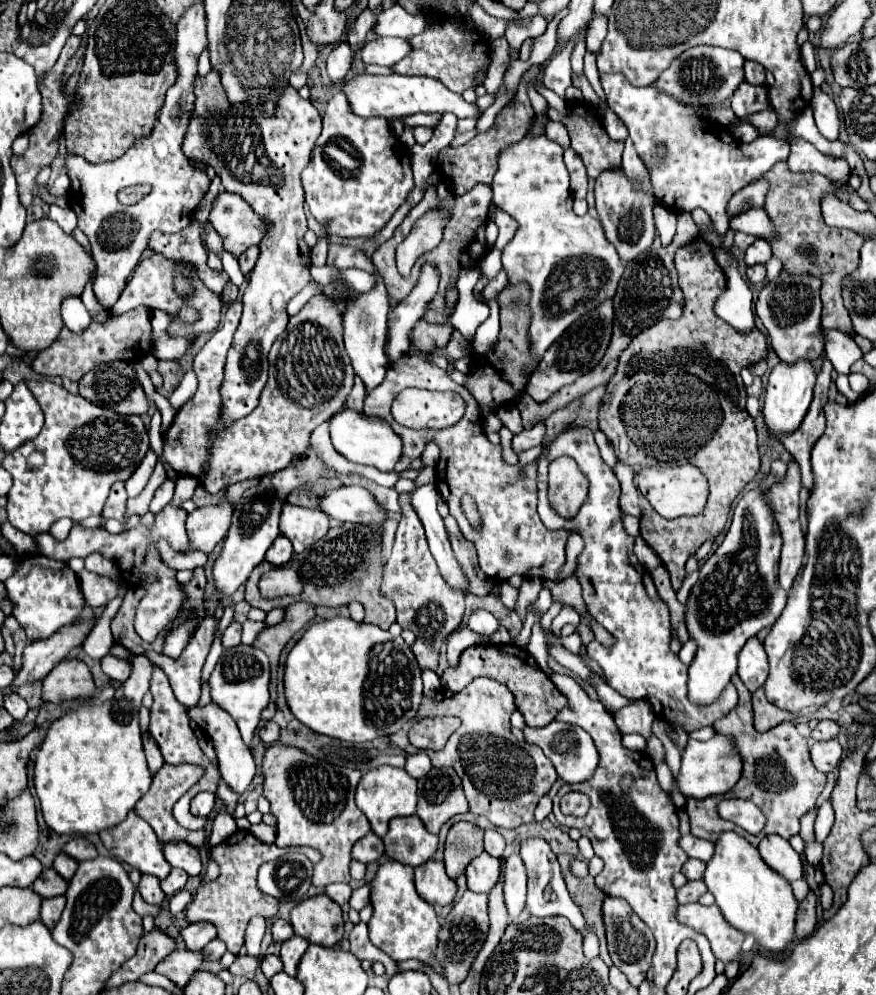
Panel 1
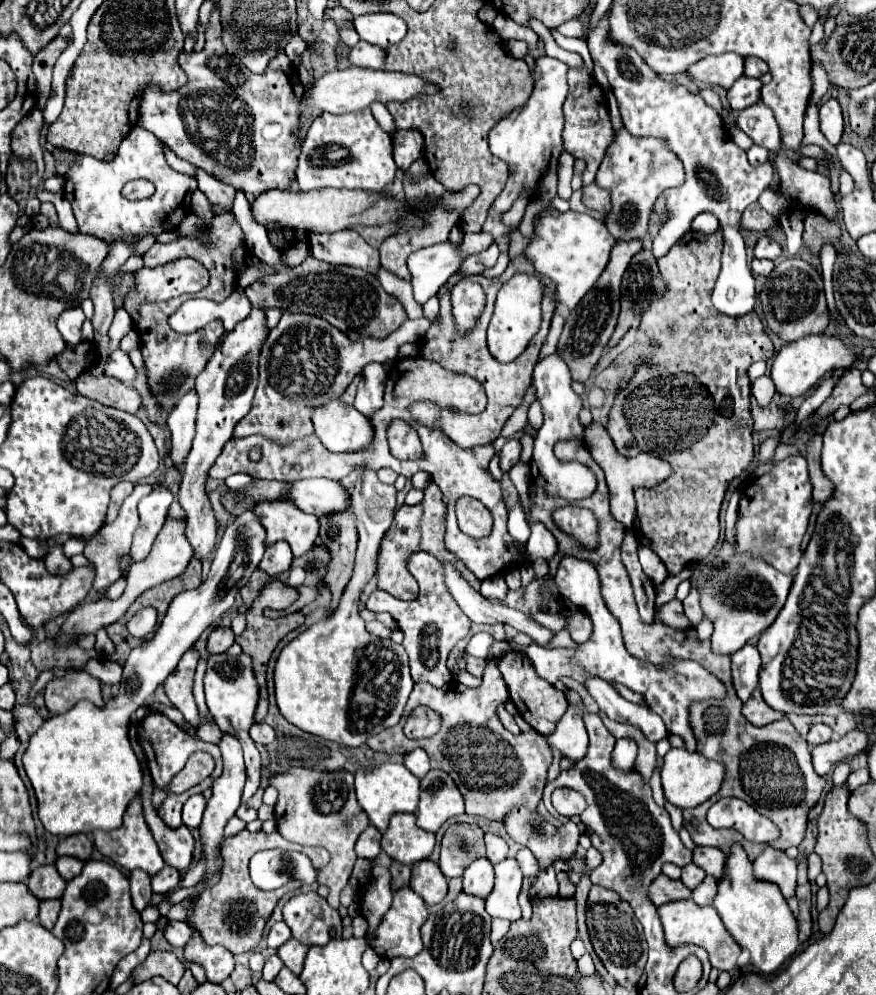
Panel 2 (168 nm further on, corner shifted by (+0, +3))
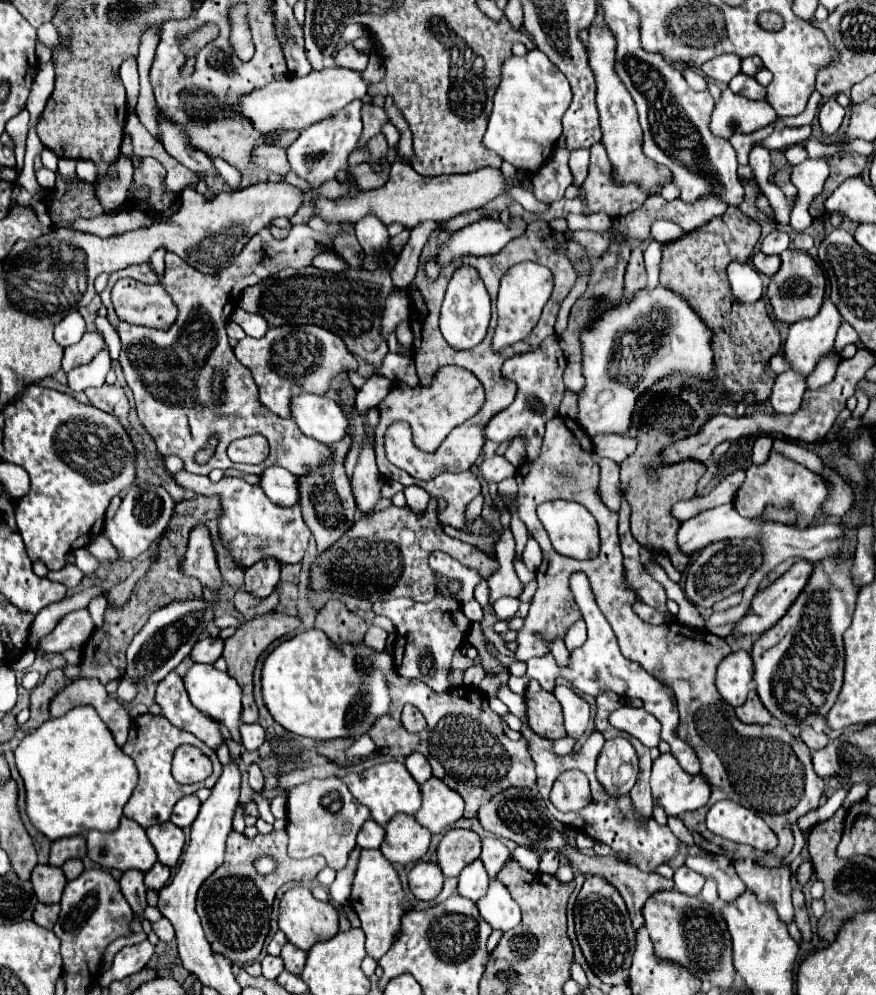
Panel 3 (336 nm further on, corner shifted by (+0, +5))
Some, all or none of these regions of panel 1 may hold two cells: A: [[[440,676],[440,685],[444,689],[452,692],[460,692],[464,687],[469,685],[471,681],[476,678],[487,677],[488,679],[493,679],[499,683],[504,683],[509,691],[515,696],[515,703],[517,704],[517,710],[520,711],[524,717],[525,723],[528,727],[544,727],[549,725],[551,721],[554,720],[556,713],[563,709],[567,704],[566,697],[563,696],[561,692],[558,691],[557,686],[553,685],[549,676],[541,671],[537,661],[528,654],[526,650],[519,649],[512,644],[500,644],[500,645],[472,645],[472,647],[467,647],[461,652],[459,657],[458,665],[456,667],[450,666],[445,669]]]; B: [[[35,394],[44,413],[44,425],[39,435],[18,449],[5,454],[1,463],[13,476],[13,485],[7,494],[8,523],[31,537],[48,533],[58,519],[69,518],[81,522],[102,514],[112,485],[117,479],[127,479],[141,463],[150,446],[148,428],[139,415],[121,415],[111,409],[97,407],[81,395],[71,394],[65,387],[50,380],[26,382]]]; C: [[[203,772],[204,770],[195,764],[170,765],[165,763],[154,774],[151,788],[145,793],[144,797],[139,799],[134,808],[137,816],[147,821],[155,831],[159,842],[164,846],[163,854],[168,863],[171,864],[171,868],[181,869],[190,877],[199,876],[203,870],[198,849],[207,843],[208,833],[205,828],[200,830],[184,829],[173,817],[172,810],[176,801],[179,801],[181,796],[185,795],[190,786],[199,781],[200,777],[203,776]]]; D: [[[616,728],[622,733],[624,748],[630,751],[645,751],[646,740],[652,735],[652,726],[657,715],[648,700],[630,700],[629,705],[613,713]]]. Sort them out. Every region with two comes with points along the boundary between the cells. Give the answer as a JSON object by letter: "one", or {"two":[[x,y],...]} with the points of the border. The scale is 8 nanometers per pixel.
{"A":"one","B":"one","C":{"two":[[163,845],[167,842],[183,841],[198,848]]},"D":{"two":[[622,734],[638,732],[646,739]]}}

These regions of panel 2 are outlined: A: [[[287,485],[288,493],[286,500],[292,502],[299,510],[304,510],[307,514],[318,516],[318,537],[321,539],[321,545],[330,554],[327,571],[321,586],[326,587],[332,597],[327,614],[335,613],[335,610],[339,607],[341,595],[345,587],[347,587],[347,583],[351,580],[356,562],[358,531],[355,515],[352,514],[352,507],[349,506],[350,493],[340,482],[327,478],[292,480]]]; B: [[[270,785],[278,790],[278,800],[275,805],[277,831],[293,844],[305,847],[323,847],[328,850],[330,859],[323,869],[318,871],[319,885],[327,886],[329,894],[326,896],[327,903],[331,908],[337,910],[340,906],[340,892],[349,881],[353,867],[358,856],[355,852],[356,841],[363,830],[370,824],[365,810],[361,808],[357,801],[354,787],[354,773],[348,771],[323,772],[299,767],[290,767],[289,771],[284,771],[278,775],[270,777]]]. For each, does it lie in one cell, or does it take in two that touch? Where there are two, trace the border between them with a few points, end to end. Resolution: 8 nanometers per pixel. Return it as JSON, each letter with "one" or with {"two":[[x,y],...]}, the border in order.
{"A":{"two":[[349,506],[344,510],[325,513],[318,517]]},"B":"one"}

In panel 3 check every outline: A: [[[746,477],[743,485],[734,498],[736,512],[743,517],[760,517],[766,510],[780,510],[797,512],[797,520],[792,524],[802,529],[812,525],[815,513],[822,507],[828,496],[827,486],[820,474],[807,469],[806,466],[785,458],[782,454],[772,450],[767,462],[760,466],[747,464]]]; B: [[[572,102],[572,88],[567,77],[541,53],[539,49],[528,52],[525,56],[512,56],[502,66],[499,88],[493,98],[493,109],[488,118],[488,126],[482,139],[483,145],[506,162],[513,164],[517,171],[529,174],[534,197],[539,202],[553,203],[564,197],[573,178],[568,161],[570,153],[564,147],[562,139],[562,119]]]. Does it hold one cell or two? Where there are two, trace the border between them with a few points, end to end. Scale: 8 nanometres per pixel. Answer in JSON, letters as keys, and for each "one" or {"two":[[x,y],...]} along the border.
{"A":"one","B":{"two":[[561,137],[557,140],[552,155],[529,176]]}}

